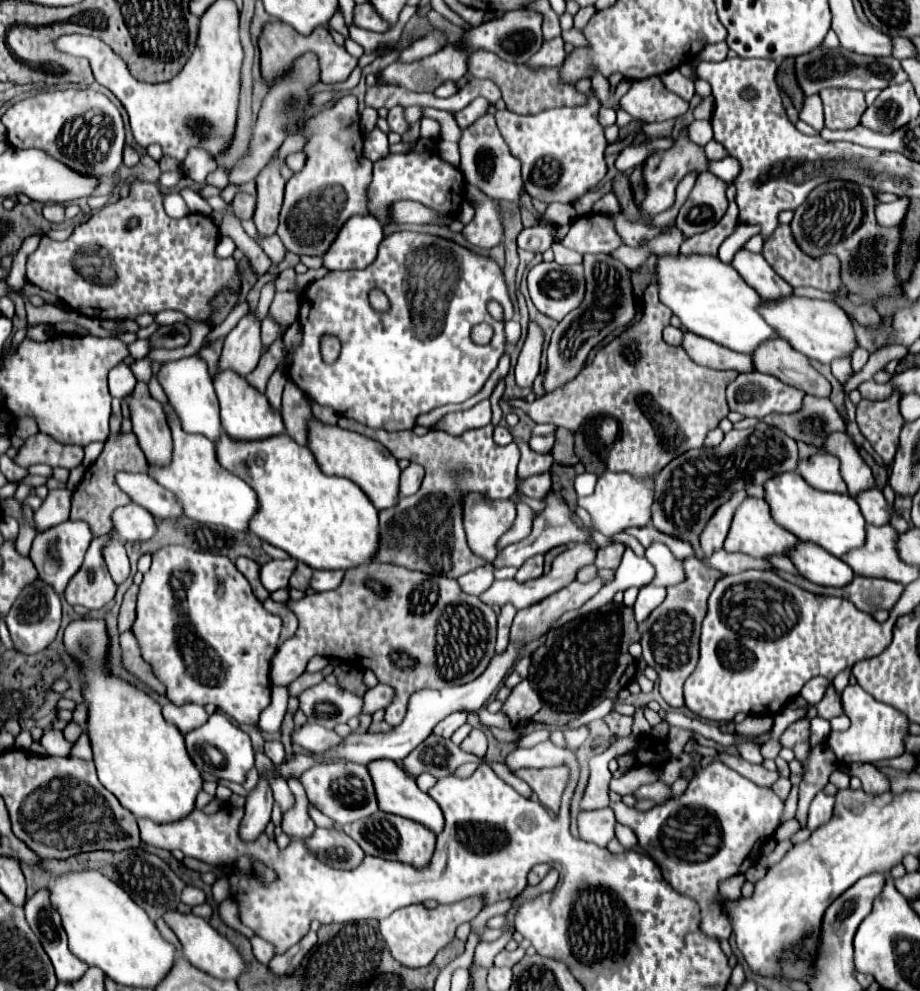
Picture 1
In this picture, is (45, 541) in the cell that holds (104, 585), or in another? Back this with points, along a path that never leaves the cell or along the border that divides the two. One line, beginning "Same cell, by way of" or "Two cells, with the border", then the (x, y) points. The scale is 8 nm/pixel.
Two cells, with the border (63, 594), (72, 576), (82, 567), (93, 537)

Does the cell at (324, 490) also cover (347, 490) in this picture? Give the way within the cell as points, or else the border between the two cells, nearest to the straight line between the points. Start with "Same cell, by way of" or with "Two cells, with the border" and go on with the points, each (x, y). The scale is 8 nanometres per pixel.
Same cell, by way of (336, 484)

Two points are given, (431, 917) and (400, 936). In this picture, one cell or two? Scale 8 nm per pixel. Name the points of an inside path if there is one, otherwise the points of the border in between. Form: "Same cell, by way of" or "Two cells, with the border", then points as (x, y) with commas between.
Same cell, by way of (418, 937)

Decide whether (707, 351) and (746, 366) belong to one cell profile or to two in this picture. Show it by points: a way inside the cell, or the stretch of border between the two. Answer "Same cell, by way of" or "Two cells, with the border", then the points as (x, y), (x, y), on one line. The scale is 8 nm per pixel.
Same cell, by way of (727, 356)

